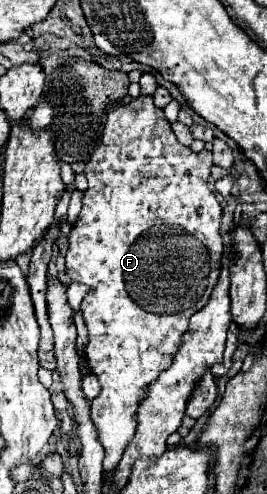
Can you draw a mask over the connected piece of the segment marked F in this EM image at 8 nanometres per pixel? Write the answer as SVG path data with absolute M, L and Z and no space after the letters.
M140 96L136 100L132 100L126 106L116 104L110 112L108 112L108 120L104 126L104 136L102 136L102 146L98 146L98 150L94 152L94 156L90 158L90 162L86 164L86 178L88 178L88 190L84 192L84 200L82 200L82 212L76 220L76 224L72 226L70 234L68 234L68 242L70 248L66 252L66 272L74 282L82 282L88 286L88 294L82 300L82 314L88 326L88 346L86 346L86 360L88 366L92 370L92 374L100 380L102 384L102 392L98 398L92 400L90 406L90 416L92 422L96 426L98 432L98 440L104 446L104 472L116 470L116 464L122 458L122 452L126 450L128 442L134 438L136 434L136 426L138 426L138 406L146 396L148 386L160 376L162 370L168 370L168 364L172 364L172 358L182 342L182 334L188 330L188 322L190 316L196 310L202 310L202 306L208 302L212 288L216 286L216 280L220 276L220 258L224 252L224 242L220 236L220 224L222 224L222 206L218 202L218 198L214 196L212 190L208 190L208 178L210 178L210 168L212 168L212 154L202 150L200 154L194 154L190 148L182 146L176 136L172 134L170 122L164 118L164 112L160 108L154 106L152 96Z

